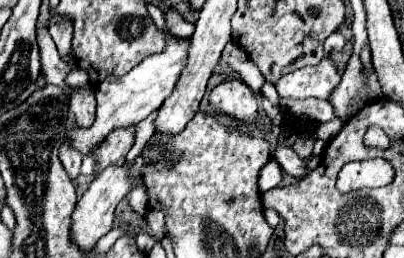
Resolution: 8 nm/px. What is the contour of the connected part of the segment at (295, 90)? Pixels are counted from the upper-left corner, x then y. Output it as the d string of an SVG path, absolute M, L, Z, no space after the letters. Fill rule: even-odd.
M325 57L319 65L303 67L299 71L283 75L275 87L279 97L291 99L331 99L331 91L339 85L341 73L337 71L337 63L331 57Z

